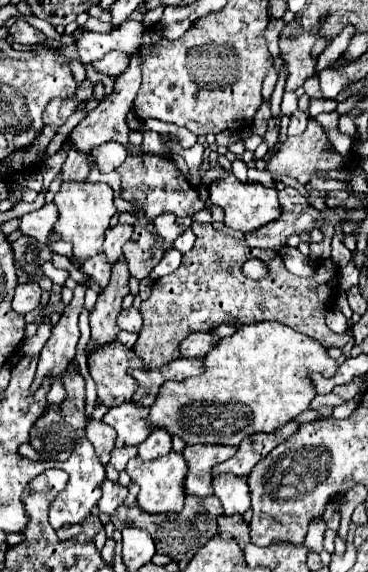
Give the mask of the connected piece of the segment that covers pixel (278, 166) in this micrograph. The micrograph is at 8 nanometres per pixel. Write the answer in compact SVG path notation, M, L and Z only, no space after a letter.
M309 119L307 131L297 137L287 137L277 155L271 157L271 161L267 163L267 171L271 175L297 178L302 173L319 169L349 167L349 157L327 149L331 149L331 143L323 127L315 119Z

